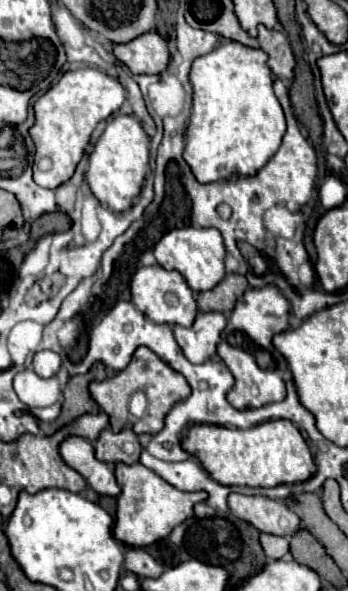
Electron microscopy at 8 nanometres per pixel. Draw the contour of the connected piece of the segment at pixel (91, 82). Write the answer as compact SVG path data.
M77 68L65 72L63 78L33 104L37 122L29 130L29 134L37 146L33 158L35 182L43 188L57 188L67 182L73 176L75 166L83 158L85 146L89 144L95 126L109 114L117 112L123 100L123 86L115 78L95 68Z

